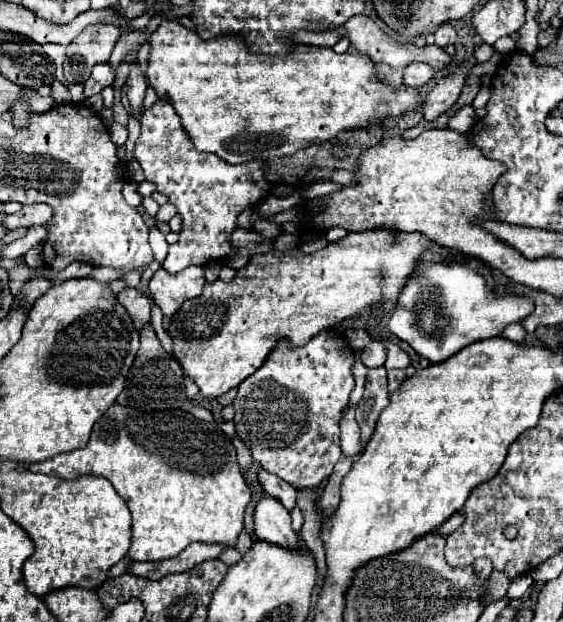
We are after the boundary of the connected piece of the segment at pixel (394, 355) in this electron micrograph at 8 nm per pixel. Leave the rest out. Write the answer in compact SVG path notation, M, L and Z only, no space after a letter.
M383 339L381 343L383 343L385 349L387 349L385 369L395 369L395 367L407 367L407 365L409 365L407 353L405 353L393 339Z

